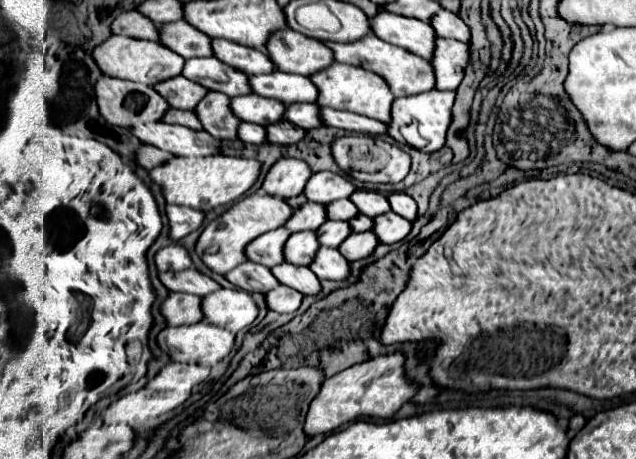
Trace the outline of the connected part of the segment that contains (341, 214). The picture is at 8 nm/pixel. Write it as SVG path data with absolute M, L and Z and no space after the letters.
M337 199L329 205L325 205L325 215L327 219L341 219L341 221L349 221L357 215L357 207L349 201L349 199Z

